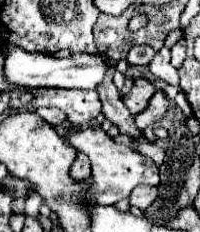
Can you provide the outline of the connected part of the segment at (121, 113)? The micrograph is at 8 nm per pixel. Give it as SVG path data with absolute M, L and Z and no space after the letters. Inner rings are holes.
M107 73L107 81L103 81L103 85L99 85L99 89L97 89L99 99L101 99L101 103L103 103L103 115L105 115L109 121L113 121L115 125L119 125L119 129L121 129L123 133L135 137L135 135L139 135L139 129L135 127L133 117L131 117L131 113L127 111L125 103L121 101L119 91L117 91L117 87L113 85L111 77L113 77L113 73Z

